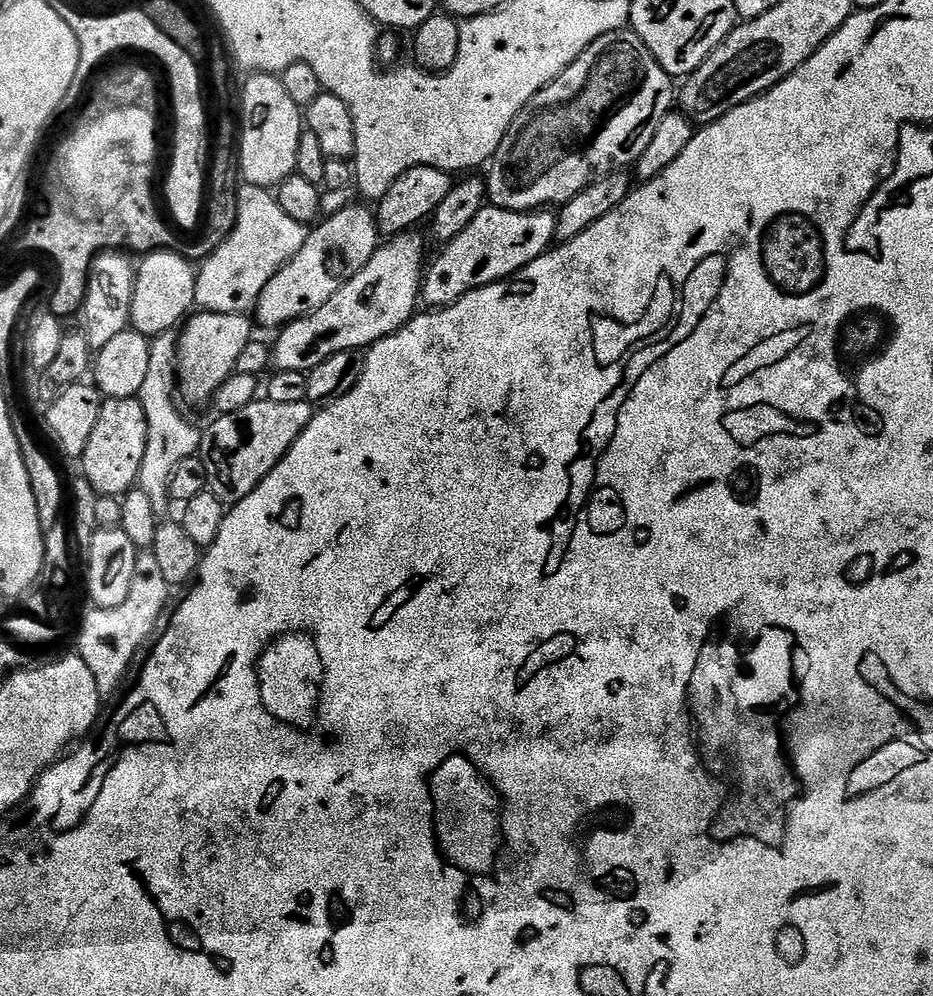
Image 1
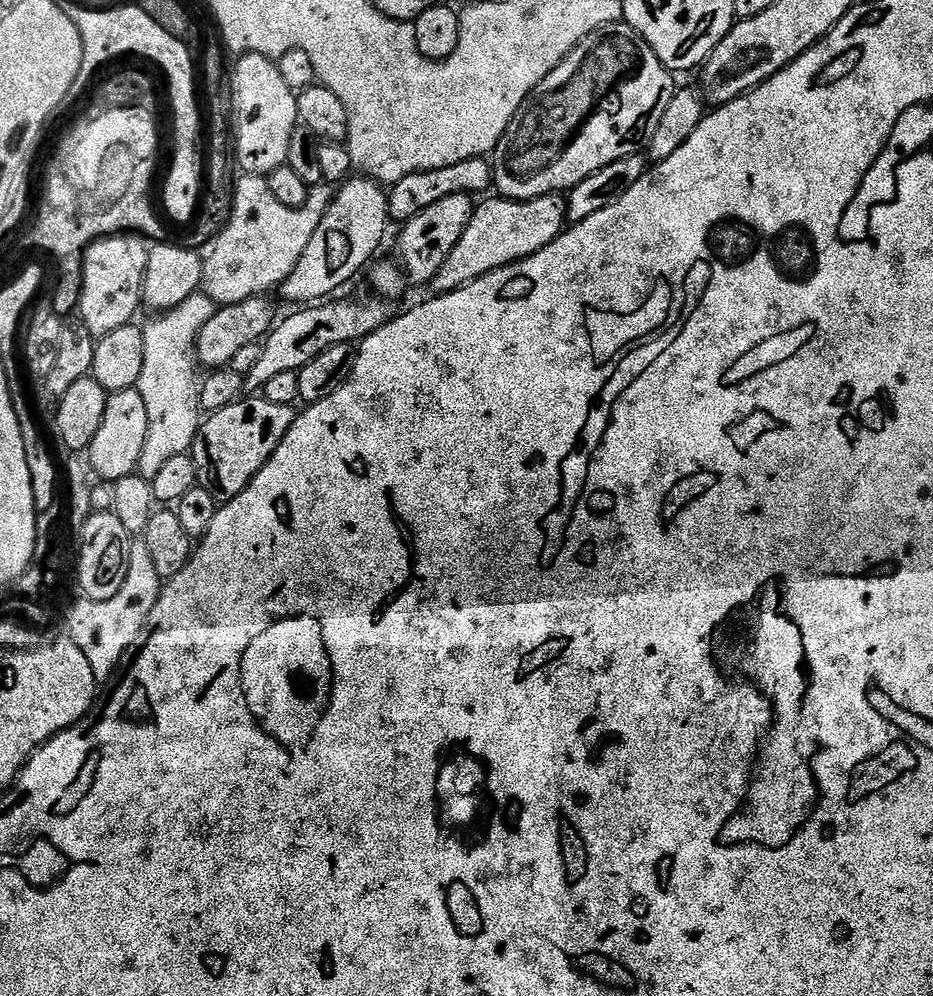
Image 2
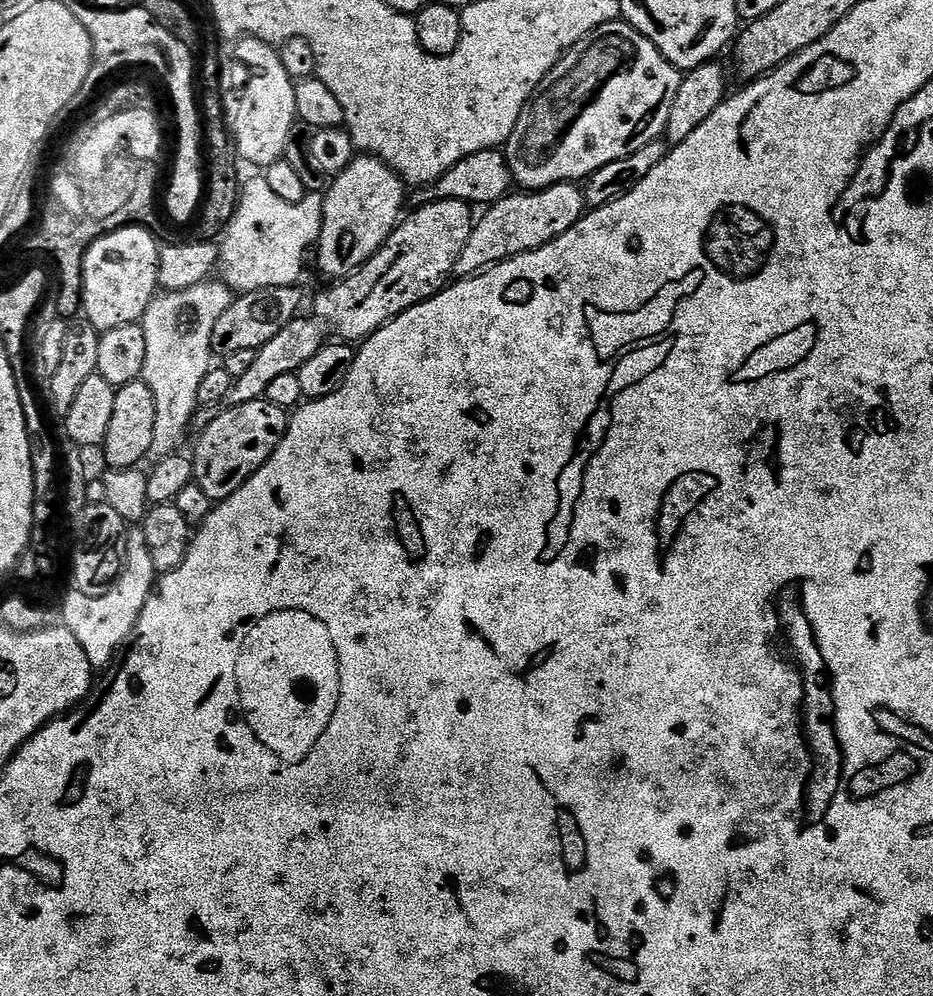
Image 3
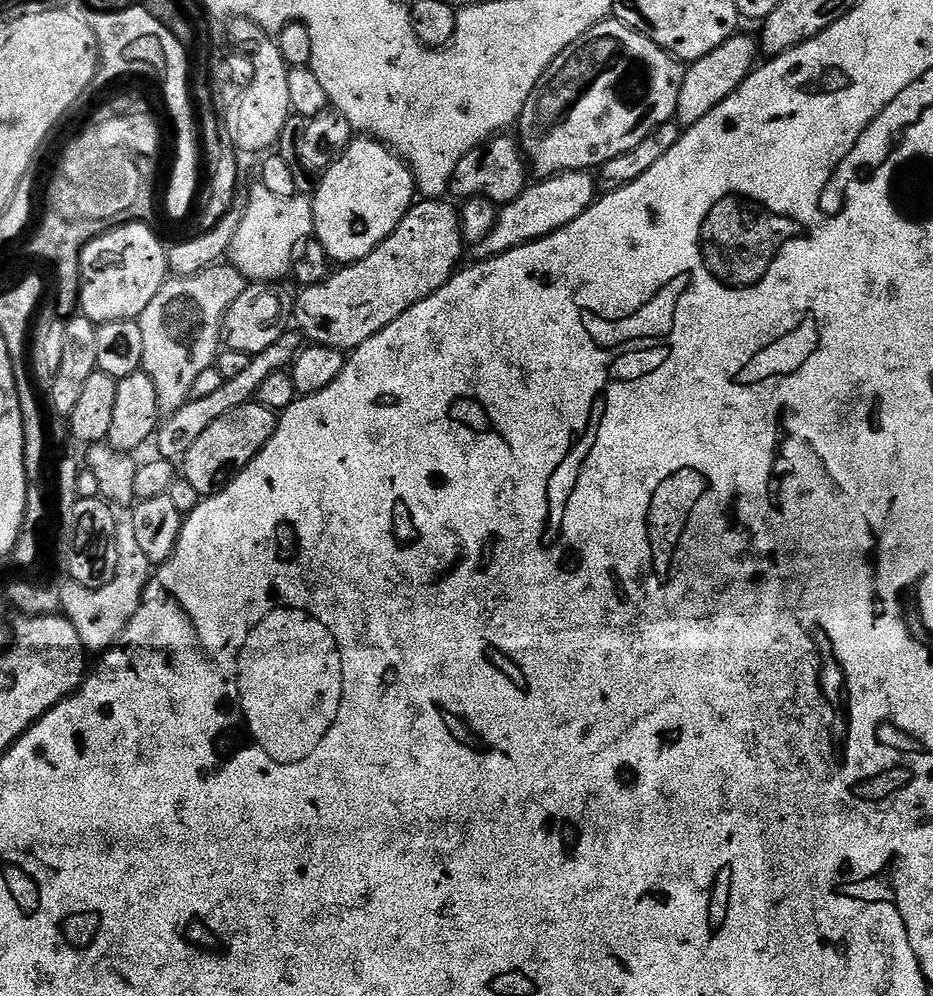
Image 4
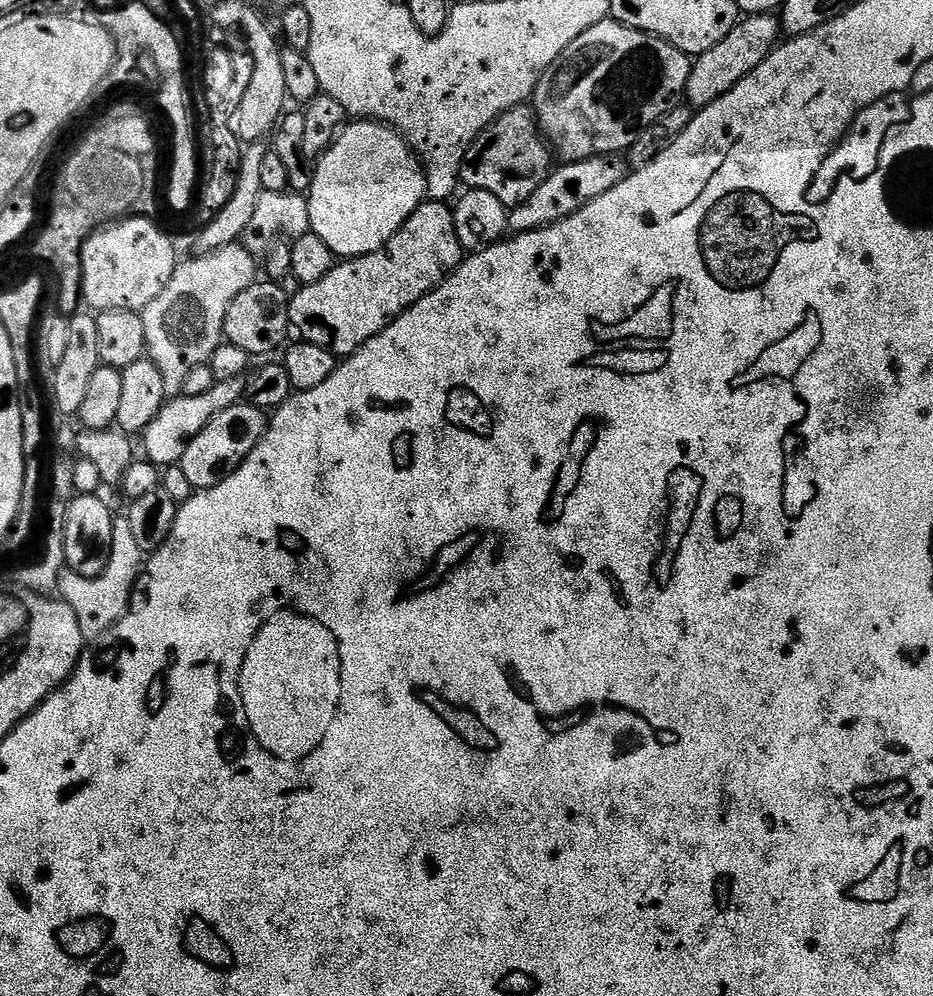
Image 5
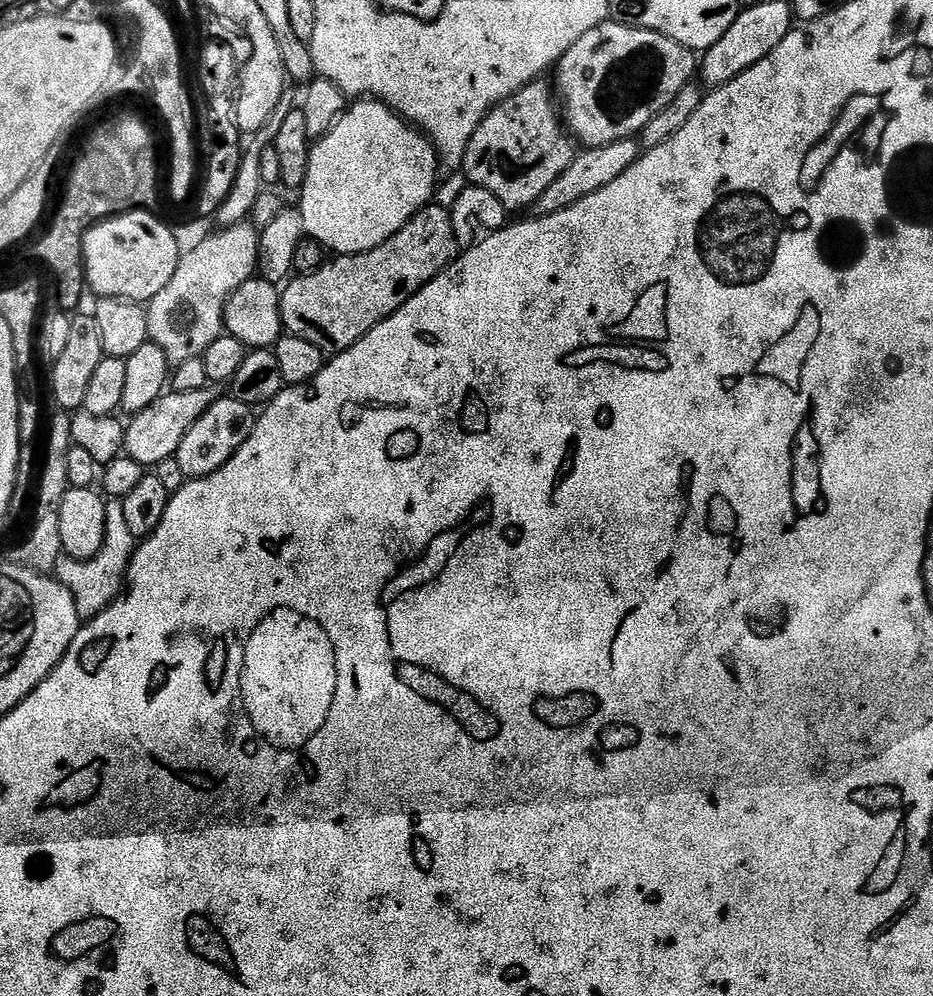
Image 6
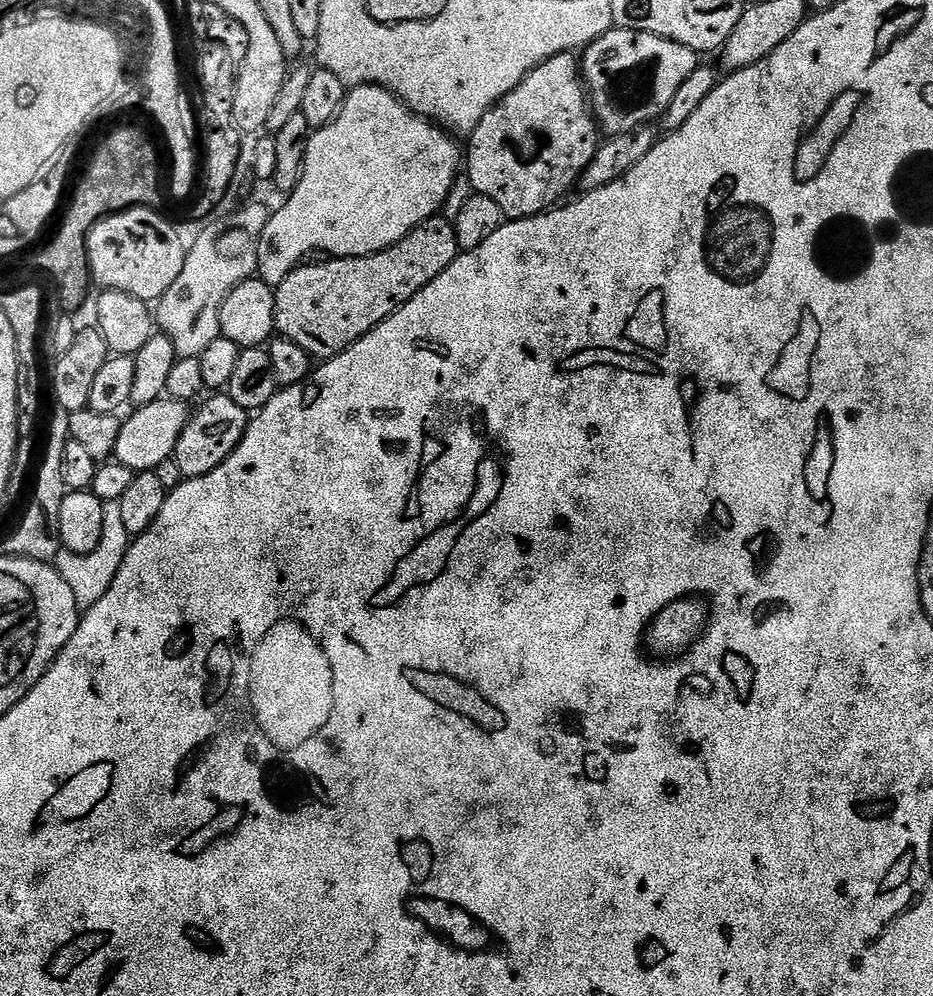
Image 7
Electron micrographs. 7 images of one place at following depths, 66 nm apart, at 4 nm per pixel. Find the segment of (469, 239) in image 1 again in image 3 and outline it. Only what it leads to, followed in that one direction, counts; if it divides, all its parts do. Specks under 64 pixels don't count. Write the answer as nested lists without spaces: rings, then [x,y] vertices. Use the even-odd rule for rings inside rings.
[[[579,183],[555,184],[539,190],[516,190],[503,196],[497,204],[483,209],[484,217],[472,225],[470,242],[466,250],[458,254],[455,275],[460,278],[471,278],[494,264],[501,264],[512,256],[526,254],[554,242],[570,226],[580,221],[585,215],[584,189]],[[516,192],[516,193],[515,193]]]

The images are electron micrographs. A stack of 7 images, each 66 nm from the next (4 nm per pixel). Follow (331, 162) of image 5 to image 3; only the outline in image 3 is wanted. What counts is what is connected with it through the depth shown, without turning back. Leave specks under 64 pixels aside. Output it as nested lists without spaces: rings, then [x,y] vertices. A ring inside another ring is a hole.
[[[367,154],[357,155],[327,185],[324,197],[324,221],[314,248],[316,264],[328,276],[343,278],[361,268],[378,251],[402,219],[406,185],[390,166]]]

